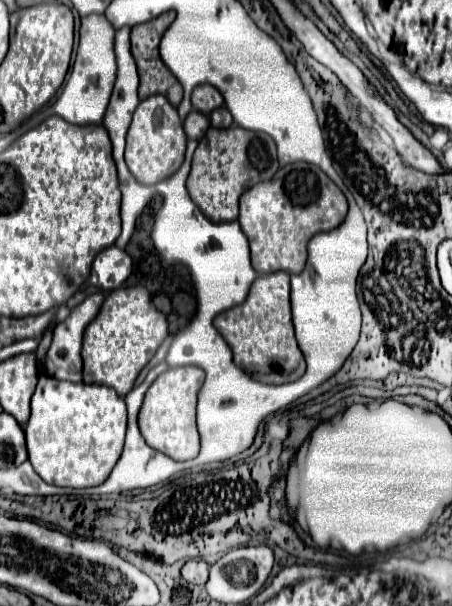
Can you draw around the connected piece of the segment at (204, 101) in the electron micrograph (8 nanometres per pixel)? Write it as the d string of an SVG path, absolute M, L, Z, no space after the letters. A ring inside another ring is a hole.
M198 85L194 91L192 91L192 107L196 111L202 111L202 113L210 113L214 111L216 107L220 107L224 101L222 101L222 95L216 87L212 85Z

